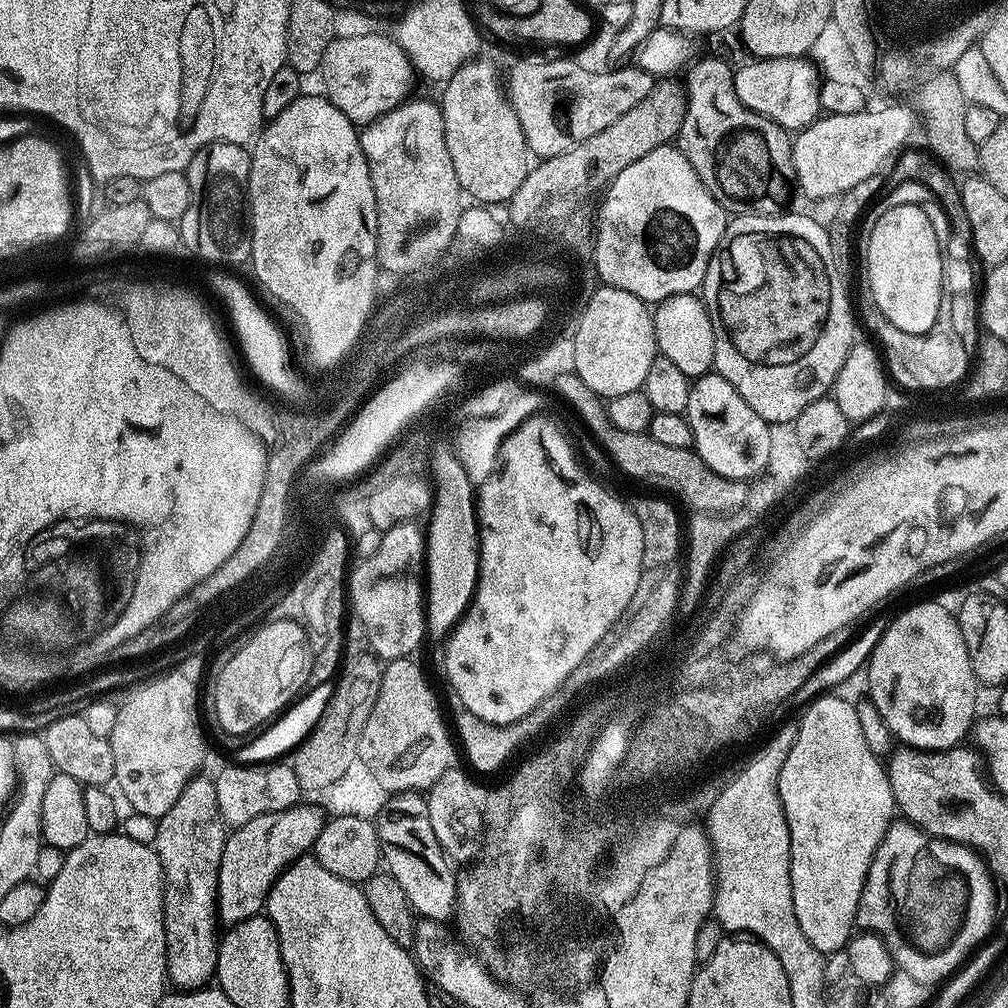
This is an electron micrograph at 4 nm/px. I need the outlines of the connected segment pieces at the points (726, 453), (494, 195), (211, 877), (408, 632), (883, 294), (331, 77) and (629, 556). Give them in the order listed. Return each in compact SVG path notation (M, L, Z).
M714 370L707 376L693 379L691 385L686 415L688 425L692 430L694 450L702 458L702 462L706 462L706 466L710 466L710 470L714 470L714 474L727 480L752 482L755 481L755 476L762 474L764 476L769 471L771 462L770 428L766 421L758 414L754 414L754 410L750 410L750 406L746 406L746 398L742 398L742 394L738 394L738 390L734 390L734 386L730 386L730 382L726 382L726 378L722 378Z
M483 58L470 60L446 81L443 88L444 93L438 96L438 103L446 134L446 150L450 150L450 162L454 162L454 174L458 176L461 189L467 195L469 192L472 200L481 205L507 205L514 198L518 186L522 186L528 177L530 153L511 99L506 98L505 93L504 96L500 93L500 76L495 66Z
M204 774L193 776L182 790L182 794L178 794L178 802L174 802L174 806L170 806L170 810L166 810L164 816L159 817L157 824L157 838L154 843L156 854L160 859L160 865L164 871L164 929L166 930L166 946L168 947L168 976L167 983L172 984L176 990L195 990L203 988L216 975L216 950L218 947L218 917L216 915L216 891L218 890L218 874L220 873L220 863L222 862L222 850L226 839L226 825L220 819L220 811L218 810L218 798L216 797L216 781L204 777Z
M416 522L399 524L385 531L382 535L382 546L378 546L371 558L360 560L349 571L346 577L346 600L350 605L355 619L364 627L364 637L373 652L380 657L381 661L402 660L411 657L412 652L420 648L420 643L426 640L426 596L422 591L422 580L416 577L416 568L412 560L423 561L426 556L426 532Z
M896 204L893 208L888 208L876 221L872 224L872 233L868 236L868 288L872 291L871 303L878 309L882 310L882 314L886 318L890 318L890 322L894 322L894 326L898 330L902 330L906 334L922 334L929 332L935 326L937 320L942 315L942 301L945 299L946 291L944 287L943 268L945 266L945 253L942 251L942 236L936 233L936 228L932 225L932 220L919 208L916 204Z
M355 35L330 40L322 54L318 76L324 79L322 92L328 101L338 106L353 124L367 126L409 99L414 69L408 56L389 35Z
M535 414L522 421L505 437L498 457L500 473L493 480L486 481L481 488L479 485L476 492L476 523L480 549L480 577L476 579L476 593L472 596L468 611L452 629L443 645L444 672L448 675L448 684L453 688L454 696L460 700L466 711L488 724L521 723L526 714L531 713L545 697L550 697L566 683L572 671L597 651L595 648L599 646L600 639L611 630L612 623L616 624L629 611L631 599L634 598L635 590L642 581L640 571L646 567L642 550L642 526L638 526L638 518L632 513L631 507L627 503L623 504L614 493L607 492L594 477L588 476L589 469L578 459L577 449L572 449L572 444L564 437L563 430L554 421L547 420L542 415Z

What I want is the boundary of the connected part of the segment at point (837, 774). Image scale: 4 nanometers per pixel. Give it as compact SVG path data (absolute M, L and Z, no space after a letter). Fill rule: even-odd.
M824 694L812 700L810 709L812 712L800 720L800 733L796 741L791 741L780 771L780 797L790 830L792 897L798 926L802 926L802 934L810 938L814 950L831 954L845 951L854 935L856 911L870 862L898 809L885 765L871 752L862 734L857 705L835 694Z

